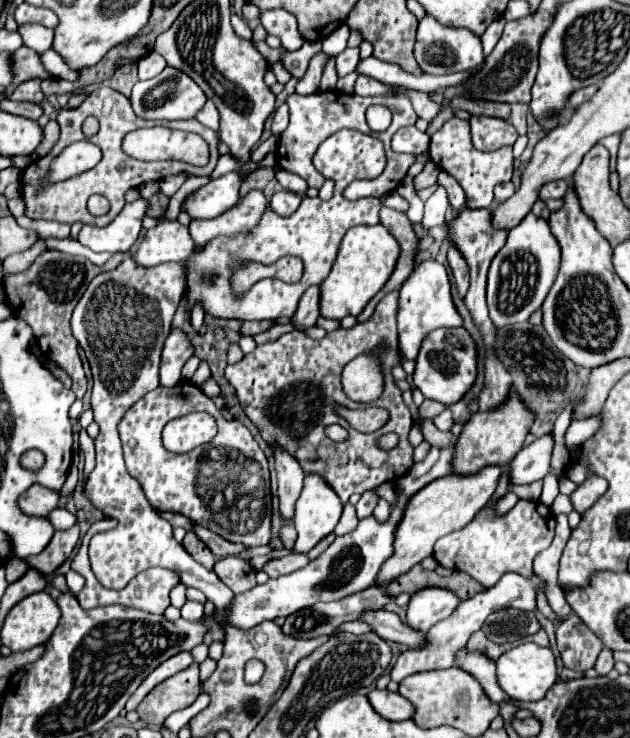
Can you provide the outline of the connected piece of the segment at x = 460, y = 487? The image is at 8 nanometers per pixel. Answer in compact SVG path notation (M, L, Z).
M488 466L478 474L472 476L442 476L434 482L428 484L428 488L418 490L406 504L404 516L396 526L396 536L394 536L394 554L382 564L376 582L378 586L386 586L394 578L406 574L412 566L420 564L424 558L432 556L432 548L438 538L464 528L472 516L484 508L490 502L492 492L496 490L496 480L500 478L502 468L500 466Z

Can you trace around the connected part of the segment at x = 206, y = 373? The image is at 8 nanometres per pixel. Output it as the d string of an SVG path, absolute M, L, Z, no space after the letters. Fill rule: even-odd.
M202 360L202 362L200 362L200 366L198 366L198 370L196 370L196 372L194 372L194 376L192 376L192 384L202 386L208 378L210 378L210 368L208 368L208 364Z

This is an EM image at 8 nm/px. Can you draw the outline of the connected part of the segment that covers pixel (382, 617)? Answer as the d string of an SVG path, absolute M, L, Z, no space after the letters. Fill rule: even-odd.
M366 610L358 616L358 620L366 622L374 634L378 634L384 640L392 640L392 642L400 642L406 648L420 648L424 644L424 636L422 632L416 632L412 628L408 628L394 612L388 610Z

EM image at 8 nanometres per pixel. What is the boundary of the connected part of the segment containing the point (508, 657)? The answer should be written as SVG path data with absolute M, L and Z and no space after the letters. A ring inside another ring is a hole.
M520 644L500 656L500 660L496 662L496 676L500 680L500 688L504 688L510 698L522 702L536 702L542 700L558 680L556 658L550 648L542 648L538 644Z

